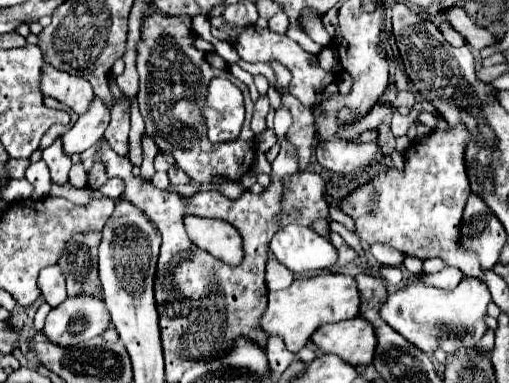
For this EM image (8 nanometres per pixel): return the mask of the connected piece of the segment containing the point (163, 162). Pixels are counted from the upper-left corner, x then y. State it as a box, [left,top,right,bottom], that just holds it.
[155,153,175,171]

